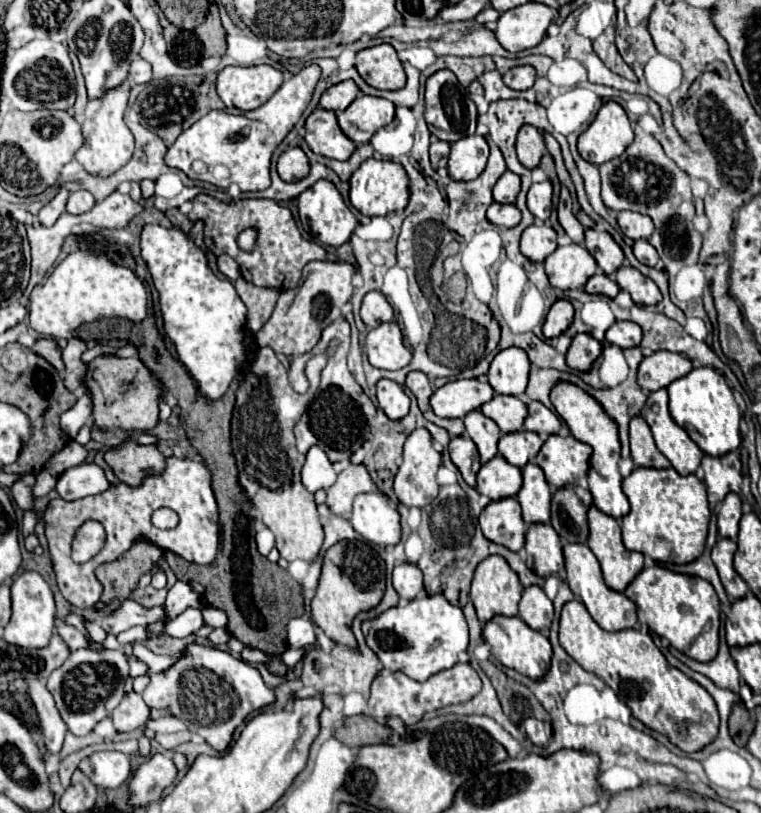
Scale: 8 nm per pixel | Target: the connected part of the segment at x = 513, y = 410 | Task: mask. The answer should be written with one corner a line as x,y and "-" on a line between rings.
495,396
491,402
481,406
481,412
491,418
503,434
523,430
523,420
527,418
527,406
511,396

